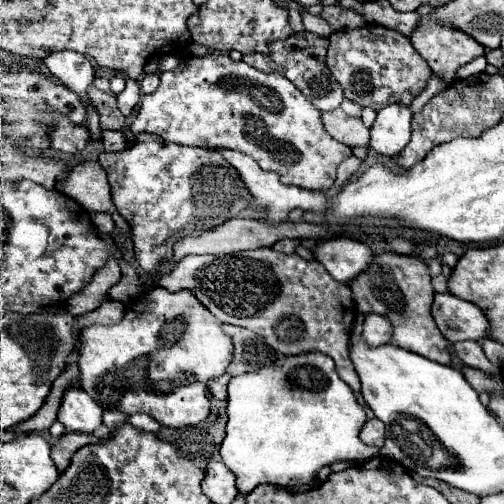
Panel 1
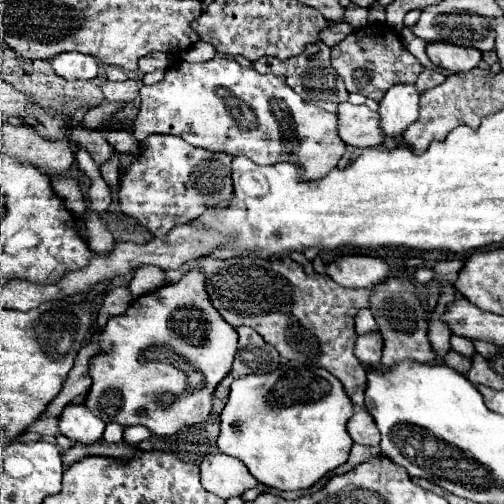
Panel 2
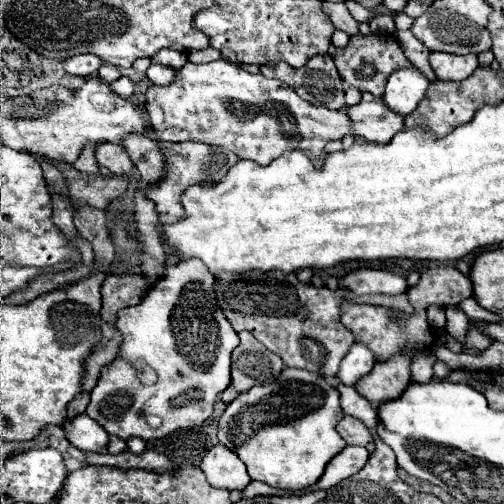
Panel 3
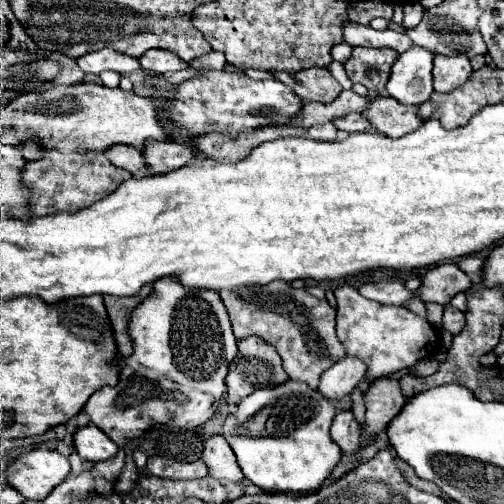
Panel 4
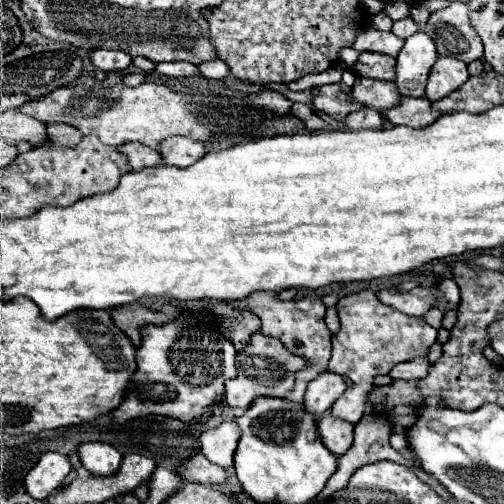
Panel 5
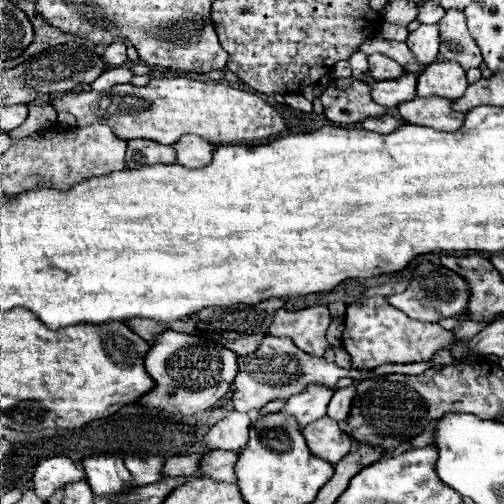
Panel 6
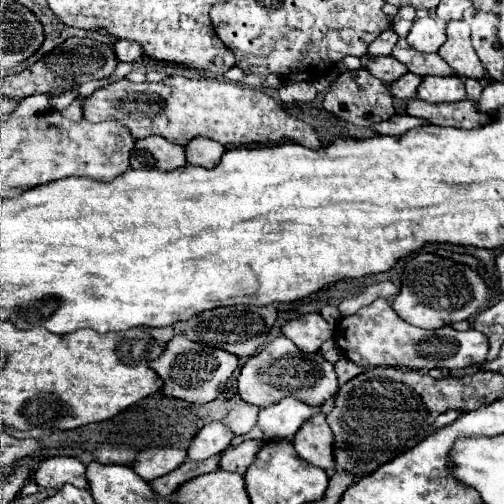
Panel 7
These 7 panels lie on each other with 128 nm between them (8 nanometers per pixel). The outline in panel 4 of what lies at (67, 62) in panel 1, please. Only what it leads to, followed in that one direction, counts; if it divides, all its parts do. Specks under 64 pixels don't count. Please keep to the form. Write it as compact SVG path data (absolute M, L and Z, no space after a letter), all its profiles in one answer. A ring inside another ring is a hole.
M108 48L92 52L92 54L86 54L86 56L80 56L78 66L84 72L92 72L92 74L100 74L104 70L114 70L118 74L130 74L130 72L140 68L136 58L124 56L122 52L112 52Z

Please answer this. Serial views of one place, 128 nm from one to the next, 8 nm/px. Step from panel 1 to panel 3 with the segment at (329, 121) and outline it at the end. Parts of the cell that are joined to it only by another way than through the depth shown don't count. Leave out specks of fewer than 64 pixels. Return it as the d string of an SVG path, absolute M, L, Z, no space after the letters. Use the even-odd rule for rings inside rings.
M382 98L360 102L350 106L346 112L354 122L352 134L368 142L388 144L396 132L404 130L404 118L398 116L398 112L386 108Z

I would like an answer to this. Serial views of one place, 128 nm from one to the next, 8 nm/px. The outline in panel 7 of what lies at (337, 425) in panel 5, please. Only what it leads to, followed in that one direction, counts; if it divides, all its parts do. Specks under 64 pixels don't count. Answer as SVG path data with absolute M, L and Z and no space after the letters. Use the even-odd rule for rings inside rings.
M318 412L304 426L296 432L292 444L296 454L312 466L322 470L334 472L334 458L332 458L332 432L326 424L326 414Z

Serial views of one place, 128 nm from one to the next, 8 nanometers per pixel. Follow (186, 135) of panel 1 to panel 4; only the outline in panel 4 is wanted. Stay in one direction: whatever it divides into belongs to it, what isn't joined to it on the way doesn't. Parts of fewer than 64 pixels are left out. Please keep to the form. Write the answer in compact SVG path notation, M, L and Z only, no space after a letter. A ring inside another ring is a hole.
M200 70L200 78L182 82L176 96L168 102L168 118L188 130L188 136L202 136L208 132L228 132L232 136L268 124L288 124L288 118L302 108L302 100L278 80L256 82L244 72L208 72ZM360 112L336 118L334 126L338 130L346 130L346 132L370 132L372 130L372 126L368 124L368 118L364 114L360 114Z

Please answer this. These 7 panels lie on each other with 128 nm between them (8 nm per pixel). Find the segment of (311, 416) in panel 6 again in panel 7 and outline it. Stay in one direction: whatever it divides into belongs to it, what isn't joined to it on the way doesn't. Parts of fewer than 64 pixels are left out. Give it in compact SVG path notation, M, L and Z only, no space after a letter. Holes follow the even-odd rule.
M284 398L278 404L260 410L258 428L268 440L276 436L292 438L300 430L300 426L316 412L320 412L320 408L310 408L308 404L296 398Z

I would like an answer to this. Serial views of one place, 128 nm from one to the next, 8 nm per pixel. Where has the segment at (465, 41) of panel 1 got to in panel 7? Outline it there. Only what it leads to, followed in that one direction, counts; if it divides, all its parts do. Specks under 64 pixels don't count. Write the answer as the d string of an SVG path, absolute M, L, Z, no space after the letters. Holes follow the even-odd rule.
M426 76L418 86L418 96L424 102L440 104L440 102L458 102L466 100L464 80L458 76L440 78L440 76Z

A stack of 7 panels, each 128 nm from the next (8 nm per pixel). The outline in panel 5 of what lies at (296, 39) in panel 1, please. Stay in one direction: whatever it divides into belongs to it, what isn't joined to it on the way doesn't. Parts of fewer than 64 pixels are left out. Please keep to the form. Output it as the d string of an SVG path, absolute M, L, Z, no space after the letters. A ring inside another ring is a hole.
M344 82L326 84L314 88L314 108L322 110L330 118L342 122L350 112L356 112L362 108L362 104L352 102L352 88Z

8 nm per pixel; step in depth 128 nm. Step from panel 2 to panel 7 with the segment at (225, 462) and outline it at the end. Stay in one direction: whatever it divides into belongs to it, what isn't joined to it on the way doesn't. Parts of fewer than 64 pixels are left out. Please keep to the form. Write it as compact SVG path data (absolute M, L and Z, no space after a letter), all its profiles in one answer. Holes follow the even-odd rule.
M240 402L236 408L232 408L228 412L228 416L224 418L224 424L228 424L234 434L246 434L256 426L258 412L260 412L260 408L256 408L254 404Z

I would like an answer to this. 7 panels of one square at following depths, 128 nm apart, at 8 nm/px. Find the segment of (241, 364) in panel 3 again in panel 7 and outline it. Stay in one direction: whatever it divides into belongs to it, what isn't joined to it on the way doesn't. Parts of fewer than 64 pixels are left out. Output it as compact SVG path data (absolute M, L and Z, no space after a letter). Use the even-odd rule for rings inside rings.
M278 336L242 366L238 378L238 392L244 402L250 402L260 408L276 404L288 396L302 400L308 406L322 406L324 402L336 396L338 380L332 364L324 360L320 352L306 354L296 344L292 344L292 340L288 340L286 336Z

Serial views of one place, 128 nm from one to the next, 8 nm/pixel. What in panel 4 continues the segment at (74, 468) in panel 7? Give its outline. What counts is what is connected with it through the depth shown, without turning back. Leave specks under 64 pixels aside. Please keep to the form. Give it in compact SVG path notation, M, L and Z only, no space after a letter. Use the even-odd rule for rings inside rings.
M32 450L10 464L6 474L26 500L44 500L70 474L70 464L56 450Z

